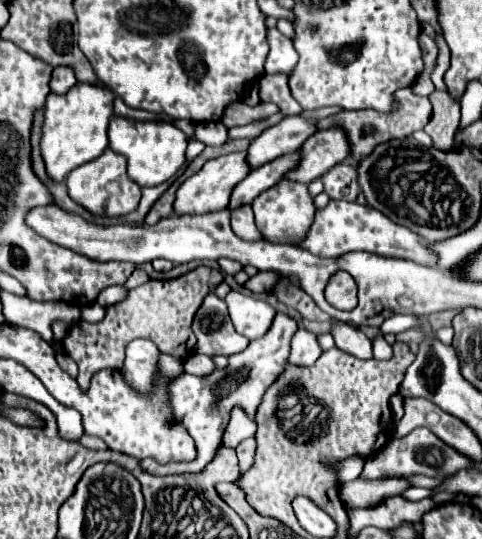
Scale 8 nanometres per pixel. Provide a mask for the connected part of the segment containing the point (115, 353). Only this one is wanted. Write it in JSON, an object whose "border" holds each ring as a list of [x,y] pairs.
{"border":[[[204,265],[170,281],[150,279],[148,283],[128,291],[124,301],[110,305],[110,311],[102,321],[76,323],[70,337],[66,339],[66,353],[78,363],[77,382],[80,388],[86,391],[90,387],[94,373],[104,367],[122,369],[124,347],[134,339],[150,339],[152,343],[156,343],[156,347],[162,353],[170,353],[174,357],[186,357],[188,339],[190,339],[190,349],[196,343],[194,333],[190,335],[190,325],[194,321],[194,315],[200,309],[204,297],[212,293],[214,287],[220,285],[222,281],[224,279],[218,269],[210,269]]]}

